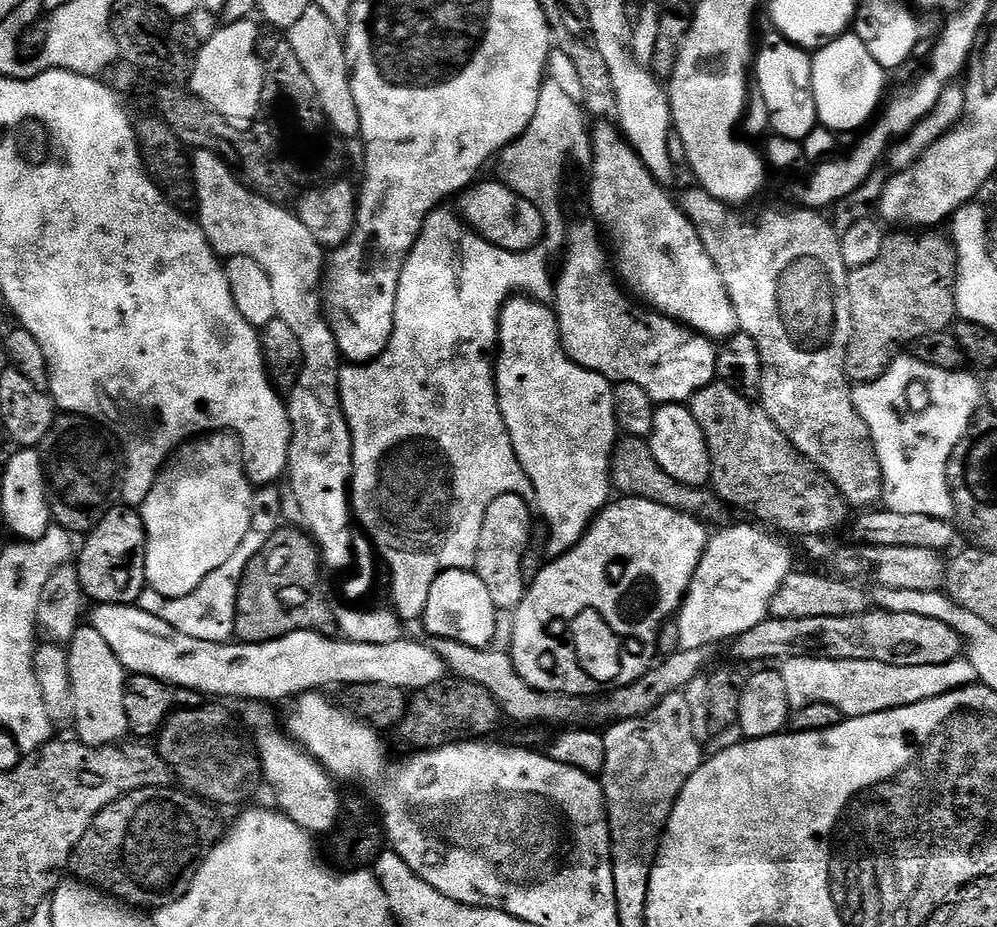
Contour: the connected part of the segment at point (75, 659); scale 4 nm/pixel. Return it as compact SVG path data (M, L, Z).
M80 626L66 644L70 686L72 687L72 716L76 720L79 743L101 748L107 744L121 743L129 735L124 701L126 671L115 657L109 643L89 626Z

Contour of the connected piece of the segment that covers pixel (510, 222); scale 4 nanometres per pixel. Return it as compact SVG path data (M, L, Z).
M493 178L485 184L473 183L459 193L459 215L465 225L477 232L484 240L490 241L507 252L526 252L541 242L544 236L546 219L536 207L518 193L512 192L507 183Z

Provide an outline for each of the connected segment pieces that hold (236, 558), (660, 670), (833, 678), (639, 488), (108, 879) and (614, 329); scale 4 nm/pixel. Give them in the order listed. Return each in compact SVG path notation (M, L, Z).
M276 484L263 485L255 493L250 530L246 532L246 537L242 538L241 545L234 550L230 558L224 560L222 566L211 571L199 583L197 590L191 591L182 598L166 600L164 595L158 594L153 588L145 587L136 605L192 638L205 640L205 642L229 643L235 637L237 594L245 568L261 552L262 547L282 522L279 490L280 487Z
M433 639L430 645L455 679L469 680L490 690L490 694L494 694L498 702L501 713L507 719L509 716L520 724L564 724L560 726L584 726L591 716L594 723L605 723L604 725L617 720L633 720L644 716L650 710L654 710L654 706L658 706L662 698L675 692L684 692L687 684L705 671L704 667L711 662L713 653L711 647L698 650L681 648L680 651L670 653L659 662L653 663L647 674L633 684L611 689L599 698L591 700L587 696L561 696L558 692L543 692L530 686L530 682L526 682L526 678L518 674L507 651L495 652L495 647L492 646L475 648L453 640Z
M795 656L792 660L783 661L779 674L786 682L788 701L793 709L814 702L826 702L830 706L838 706L841 717L844 718L869 716L910 706L977 683L974 666L966 658L938 666L886 666L886 662Z
M621 435L617 439L612 451L611 487L621 497L658 502L670 510L690 514L709 526L720 526L725 523L726 505L724 501L707 487L691 488L670 478L670 474L666 474L666 470L662 470L662 466L658 466L658 458L654 458L647 439L642 436Z
M139 788L103 808L72 851L71 875L137 910L164 908L188 893L196 869L222 839L222 828L213 805L174 789Z
M591 219L588 220L581 224L573 223L567 229L567 244L559 261L560 276L555 277L554 311L560 324L560 341L564 344L564 352L569 360L586 370L602 374L609 382L642 386L642 390L650 394L653 404L657 406L691 401L698 390L717 379L717 345L707 336L701 336L694 329L658 311L639 312L632 305L633 297L625 291L610 267L610 252L602 239L601 229Z

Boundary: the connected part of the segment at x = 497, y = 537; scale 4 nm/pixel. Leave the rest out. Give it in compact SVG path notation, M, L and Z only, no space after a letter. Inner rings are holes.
M502 494L494 498L482 522L482 538L478 538L475 574L482 578L486 590L490 590L490 602L494 602L497 610L505 614L519 606L526 591L526 583L522 578L522 558L534 529L534 517L528 504L525 497L514 494Z

